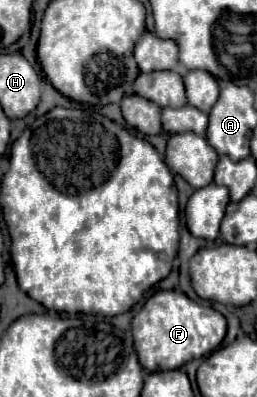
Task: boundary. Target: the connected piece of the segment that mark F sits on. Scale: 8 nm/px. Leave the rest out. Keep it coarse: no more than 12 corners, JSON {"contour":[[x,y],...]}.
{"contour":[[157,291],[131,321],[145,371],[215,351],[227,321],[181,291]]}

